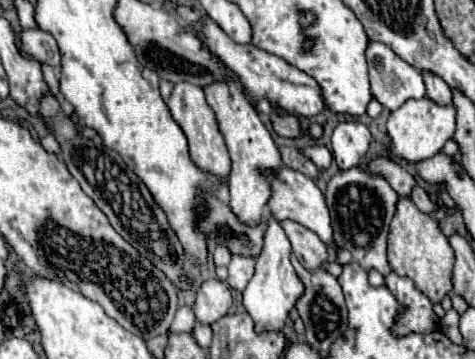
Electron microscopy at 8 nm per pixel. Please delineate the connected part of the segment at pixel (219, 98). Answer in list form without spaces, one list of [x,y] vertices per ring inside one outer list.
[[[234,81],[228,83],[214,83],[204,89],[208,105],[214,109],[220,133],[226,139],[226,147],[230,151],[232,159],[232,171],[228,177],[228,189],[230,189],[230,209],[238,217],[240,223],[246,223],[248,227],[256,227],[262,221],[266,203],[270,201],[270,175],[274,171],[282,169],[282,157],[280,151],[266,129],[266,125],[260,121],[256,109],[248,101],[248,97],[242,93],[242,87]]]

